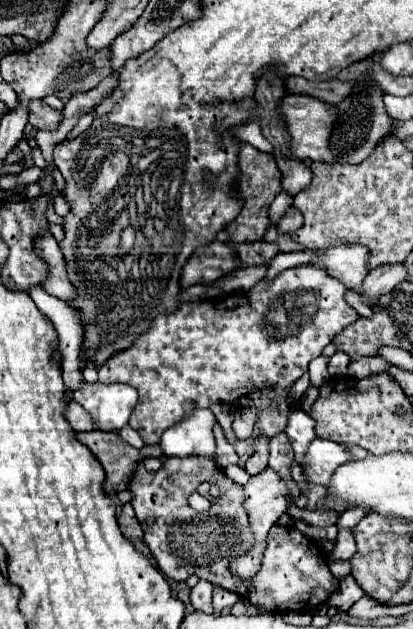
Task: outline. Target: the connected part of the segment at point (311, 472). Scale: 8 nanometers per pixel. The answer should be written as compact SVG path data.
M317 438L309 446L309 452L305 454L305 458L307 458L307 466L303 466L305 476L309 478L309 482L321 484L321 486L327 486L337 466L341 466L343 462L355 460L345 450L345 446L335 444L331 440L321 440L321 438Z

